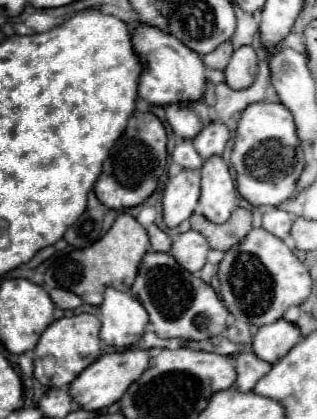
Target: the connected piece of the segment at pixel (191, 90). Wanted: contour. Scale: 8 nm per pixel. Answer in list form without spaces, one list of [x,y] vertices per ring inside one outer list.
[[[128,21],[134,53],[140,57],[142,73],[138,77],[138,97],[146,99],[150,105],[170,105],[182,101],[202,99],[206,89],[204,63],[198,53],[186,49],[174,35],[162,33],[162,29],[154,29],[154,25],[142,25],[142,21]]]

